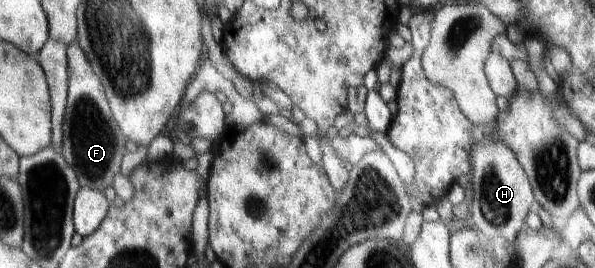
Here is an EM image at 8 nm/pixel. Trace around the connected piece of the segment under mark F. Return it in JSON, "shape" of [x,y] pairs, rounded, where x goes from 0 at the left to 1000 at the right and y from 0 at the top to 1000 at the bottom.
{"shape":[[[131,160],[114,172],[116,216],[116,369],[109,425],[108,530],[104,578],[124,631],[136,694],[171,716],[190,694],[195,653],[202,646],[205,586],[213,578],[215,522],[182,381],[173,306],[161,284],[146,201]]]}

